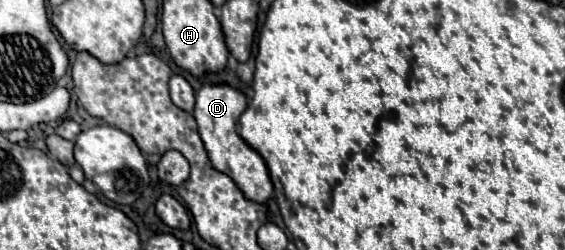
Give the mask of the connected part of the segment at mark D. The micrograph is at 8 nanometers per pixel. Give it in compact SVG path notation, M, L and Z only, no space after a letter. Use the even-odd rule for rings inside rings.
M204 84L196 94L196 106L194 106L192 114L198 122L198 132L206 146L212 168L230 176L248 200L266 204L272 196L272 180L270 180L268 168L266 168L262 156L256 150L252 150L236 132L238 118L242 116L244 110L246 110L246 98L242 92L238 92L230 86Z

